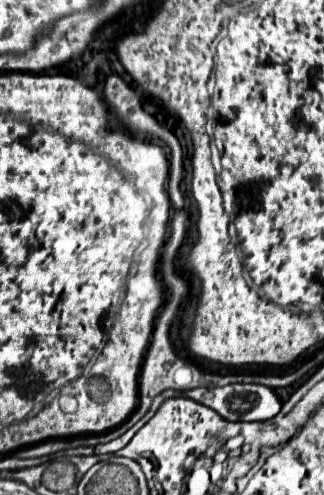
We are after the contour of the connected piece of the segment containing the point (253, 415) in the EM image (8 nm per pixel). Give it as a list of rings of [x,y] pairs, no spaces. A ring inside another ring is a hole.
[[[228,384],[228,386],[220,386],[220,388],[196,388],[196,390],[188,390],[188,392],[176,392],[176,390],[164,390],[160,392],[154,402],[152,402],[152,408],[146,412],[148,416],[152,416],[158,406],[166,400],[166,398],[172,398],[172,396],[186,396],[186,398],[192,398],[212,410],[216,410],[220,416],[224,416],[226,420],[256,420],[256,422],[264,422],[264,420],[270,420],[274,418],[280,410],[282,410],[282,400],[278,398],[278,394],[264,386],[264,384]]]

